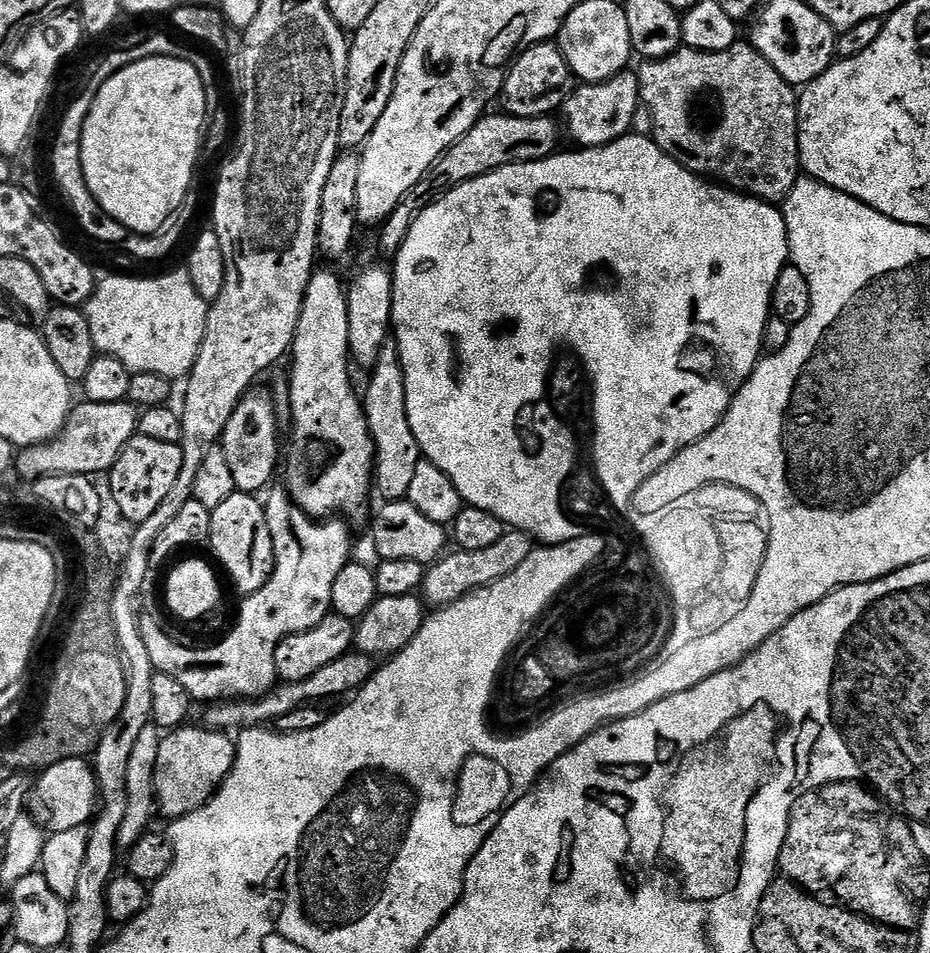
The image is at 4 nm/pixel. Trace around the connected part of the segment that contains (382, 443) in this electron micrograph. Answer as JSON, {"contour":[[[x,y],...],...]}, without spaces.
{"contour":[[[389,342],[384,345],[382,354],[378,354],[378,362],[370,369],[368,389],[362,392],[364,416],[368,419],[368,429],[372,435],[372,445],[376,451],[374,461],[374,492],[381,496],[381,501],[391,502],[394,500],[407,500],[408,491],[418,462],[422,458],[418,438],[414,438],[414,430],[410,430],[410,418],[406,414],[406,386],[404,385],[404,371],[400,361],[400,352],[395,343]]]}

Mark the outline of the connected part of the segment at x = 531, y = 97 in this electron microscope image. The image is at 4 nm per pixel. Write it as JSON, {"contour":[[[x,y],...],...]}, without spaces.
{"contour":[[[555,43],[531,44],[513,59],[504,78],[503,111],[509,116],[535,118],[563,109],[574,87],[574,77],[564,55]]]}

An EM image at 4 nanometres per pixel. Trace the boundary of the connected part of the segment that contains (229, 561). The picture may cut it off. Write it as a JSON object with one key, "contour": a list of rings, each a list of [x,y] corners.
{"contour":[[[236,491],[233,496],[226,498],[226,502],[222,502],[222,506],[212,509],[210,549],[216,555],[215,563],[228,571],[241,597],[254,594],[268,581],[276,561],[270,526],[266,526],[264,504],[256,500],[259,499],[253,493]]]}

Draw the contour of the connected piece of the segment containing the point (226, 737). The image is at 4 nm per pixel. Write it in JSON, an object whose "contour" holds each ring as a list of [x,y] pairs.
{"contour":[[[181,726],[178,728],[171,729],[161,739],[160,745],[158,746],[158,762],[156,763],[156,769],[154,770],[154,788],[156,790],[156,807],[159,815],[162,817],[168,816],[169,821],[179,820],[181,816],[190,814],[194,810],[198,810],[208,801],[211,796],[215,796],[217,790],[220,789],[220,783],[230,774],[230,770],[234,766],[234,758],[236,757],[236,741],[227,732],[218,732],[207,726],[199,726],[200,728],[192,728],[193,726]]]}

